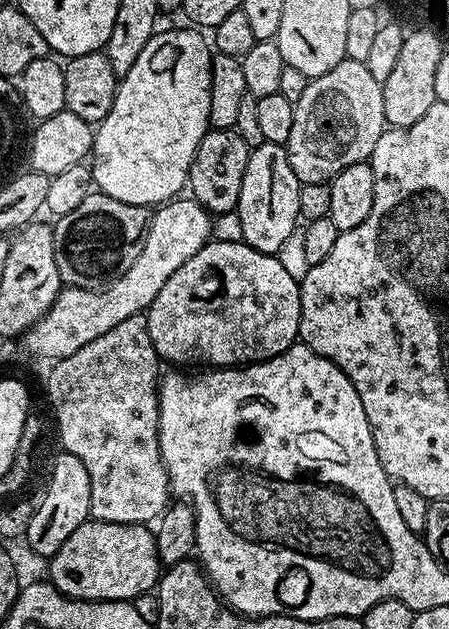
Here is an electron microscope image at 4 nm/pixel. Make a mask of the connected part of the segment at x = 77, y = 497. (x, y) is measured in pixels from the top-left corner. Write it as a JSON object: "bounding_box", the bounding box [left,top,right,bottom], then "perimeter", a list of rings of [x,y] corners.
{"bounding_box":[26,453,91,557],"perimeter":[[[59,453],[51,467],[51,480],[47,483],[47,492],[38,500],[38,507],[27,529],[26,539],[37,553],[46,557],[55,555],[57,549],[61,549],[61,545],[69,541],[70,535],[82,523],[88,522],[91,514],[90,488],[89,469],[85,469],[85,465],[81,465],[77,457]]]}

